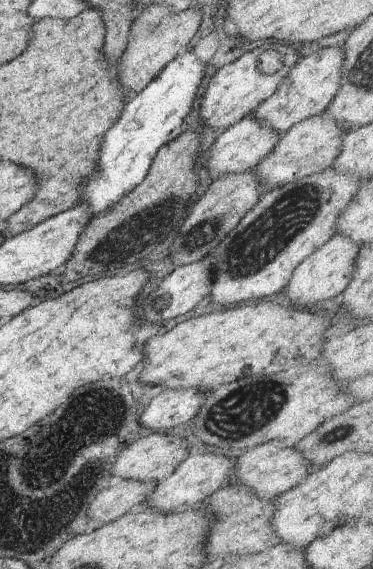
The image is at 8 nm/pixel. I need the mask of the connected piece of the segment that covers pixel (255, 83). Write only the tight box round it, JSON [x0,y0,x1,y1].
[200,42,301,131]

